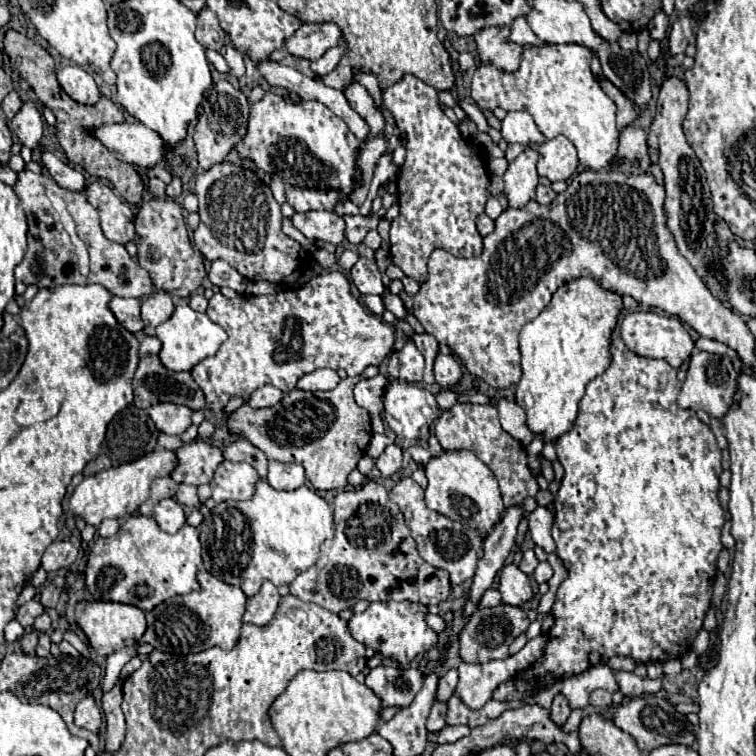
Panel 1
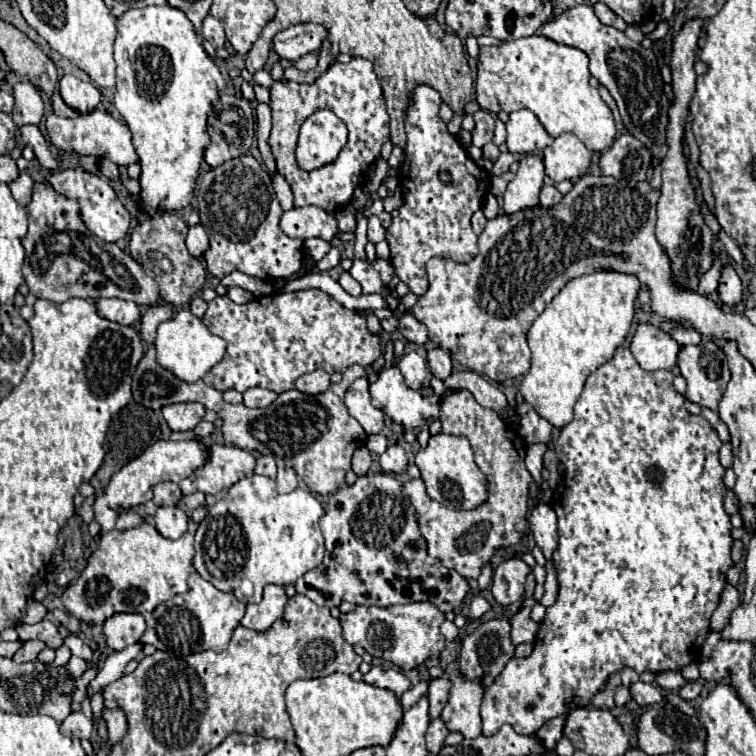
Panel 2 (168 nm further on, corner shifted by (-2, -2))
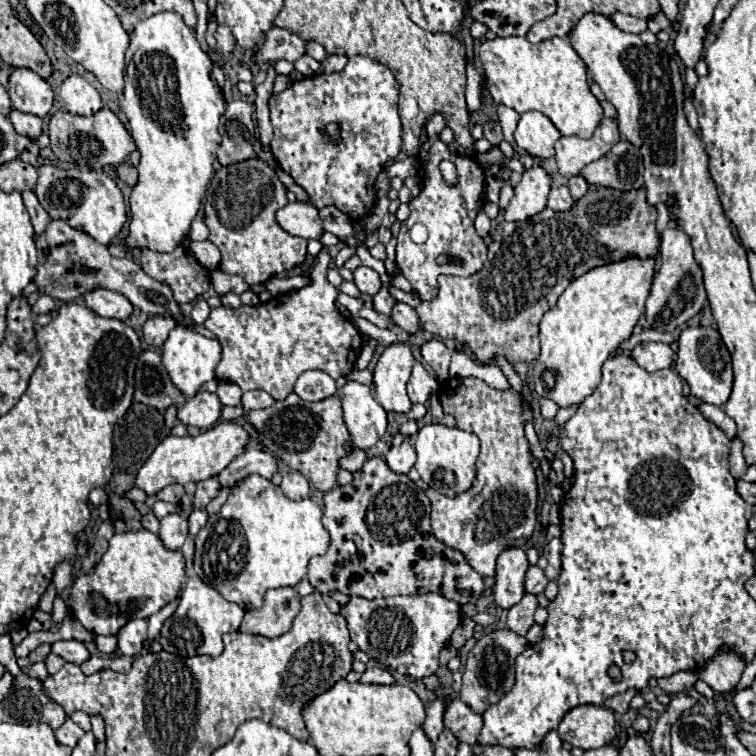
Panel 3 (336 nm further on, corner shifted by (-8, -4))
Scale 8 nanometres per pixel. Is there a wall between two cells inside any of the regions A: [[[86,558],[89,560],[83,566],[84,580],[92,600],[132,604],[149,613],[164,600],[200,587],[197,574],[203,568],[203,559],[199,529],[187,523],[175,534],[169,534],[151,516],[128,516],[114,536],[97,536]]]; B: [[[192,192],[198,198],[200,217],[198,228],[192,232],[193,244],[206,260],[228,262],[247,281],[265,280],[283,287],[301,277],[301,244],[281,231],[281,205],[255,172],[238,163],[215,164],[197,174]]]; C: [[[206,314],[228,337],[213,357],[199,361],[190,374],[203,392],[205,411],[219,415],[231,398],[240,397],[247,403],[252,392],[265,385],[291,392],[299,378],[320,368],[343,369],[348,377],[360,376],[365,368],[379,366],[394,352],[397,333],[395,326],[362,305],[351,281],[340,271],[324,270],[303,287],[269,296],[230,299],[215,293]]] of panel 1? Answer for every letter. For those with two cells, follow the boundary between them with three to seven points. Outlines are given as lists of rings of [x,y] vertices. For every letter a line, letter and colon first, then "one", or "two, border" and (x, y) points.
A: one
B: one
C: one

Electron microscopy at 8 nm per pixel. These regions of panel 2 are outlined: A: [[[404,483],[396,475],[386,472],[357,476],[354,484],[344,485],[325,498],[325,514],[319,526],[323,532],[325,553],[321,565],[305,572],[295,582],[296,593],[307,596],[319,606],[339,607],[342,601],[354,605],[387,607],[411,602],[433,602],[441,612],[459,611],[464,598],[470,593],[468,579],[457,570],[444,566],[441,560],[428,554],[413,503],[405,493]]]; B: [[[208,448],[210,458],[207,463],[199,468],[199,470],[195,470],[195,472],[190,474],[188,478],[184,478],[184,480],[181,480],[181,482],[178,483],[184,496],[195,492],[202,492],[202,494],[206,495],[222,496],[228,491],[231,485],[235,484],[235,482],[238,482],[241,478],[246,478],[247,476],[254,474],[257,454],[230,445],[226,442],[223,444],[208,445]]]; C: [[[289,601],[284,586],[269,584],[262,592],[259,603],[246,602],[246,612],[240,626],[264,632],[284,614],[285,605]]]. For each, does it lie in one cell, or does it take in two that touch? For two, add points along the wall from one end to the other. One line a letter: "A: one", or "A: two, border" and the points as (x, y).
A: one
B: one
C: one

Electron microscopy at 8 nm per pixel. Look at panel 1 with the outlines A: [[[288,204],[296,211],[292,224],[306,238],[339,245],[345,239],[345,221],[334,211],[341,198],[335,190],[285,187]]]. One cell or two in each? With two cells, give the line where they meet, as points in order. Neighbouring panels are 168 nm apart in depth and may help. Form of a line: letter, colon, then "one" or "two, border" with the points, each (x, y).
A: two, border (333, 211), (310, 209), (296, 213)

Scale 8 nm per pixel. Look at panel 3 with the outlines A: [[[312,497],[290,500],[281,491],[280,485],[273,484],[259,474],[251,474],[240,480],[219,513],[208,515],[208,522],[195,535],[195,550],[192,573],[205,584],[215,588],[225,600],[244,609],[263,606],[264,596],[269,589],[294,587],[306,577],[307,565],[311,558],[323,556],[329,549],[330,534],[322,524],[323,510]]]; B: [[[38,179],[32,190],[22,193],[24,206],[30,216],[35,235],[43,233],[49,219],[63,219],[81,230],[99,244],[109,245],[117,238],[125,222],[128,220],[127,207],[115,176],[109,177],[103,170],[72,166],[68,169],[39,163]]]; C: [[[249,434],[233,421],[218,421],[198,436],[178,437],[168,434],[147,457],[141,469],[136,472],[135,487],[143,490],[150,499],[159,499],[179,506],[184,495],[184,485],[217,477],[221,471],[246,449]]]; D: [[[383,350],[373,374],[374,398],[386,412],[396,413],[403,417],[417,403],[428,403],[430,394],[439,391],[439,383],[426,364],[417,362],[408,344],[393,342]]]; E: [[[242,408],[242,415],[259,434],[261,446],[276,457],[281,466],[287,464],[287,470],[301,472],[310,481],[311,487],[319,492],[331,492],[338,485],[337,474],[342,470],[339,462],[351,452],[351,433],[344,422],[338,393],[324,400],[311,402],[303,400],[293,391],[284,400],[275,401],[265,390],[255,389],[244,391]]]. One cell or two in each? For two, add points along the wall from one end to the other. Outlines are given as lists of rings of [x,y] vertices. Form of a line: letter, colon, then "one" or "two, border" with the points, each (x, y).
A: one
B: two, border (34, 191), (33, 193), (38, 202), (50, 218)
C: two, border (183, 485), (181, 483), (170, 483), (163, 487), (155, 495), (155, 498)
D: two, border (415, 360), (412, 363), (410, 375), (406, 382), (406, 392), (413, 404)
E: two, border (276, 401), (269, 407), (246, 409), (244, 411)

